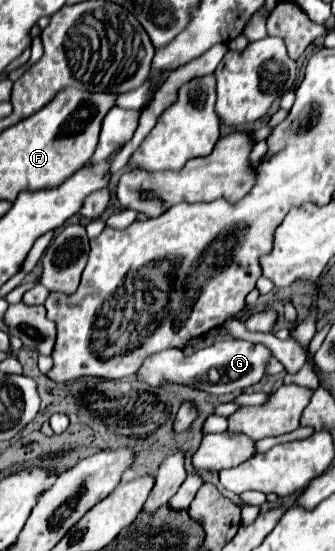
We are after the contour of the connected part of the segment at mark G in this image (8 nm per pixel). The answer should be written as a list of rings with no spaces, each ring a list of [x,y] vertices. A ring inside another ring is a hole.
[[[225,338],[207,348],[201,348],[189,356],[185,356],[183,352],[173,350],[173,348],[163,350],[155,356],[149,356],[141,364],[137,378],[151,388],[157,388],[163,384],[185,384],[185,386],[221,396],[221,394],[229,394],[229,392],[243,390],[247,386],[257,384],[265,376],[265,364],[269,358],[271,358],[271,352],[263,344],[251,344],[247,340]]]

